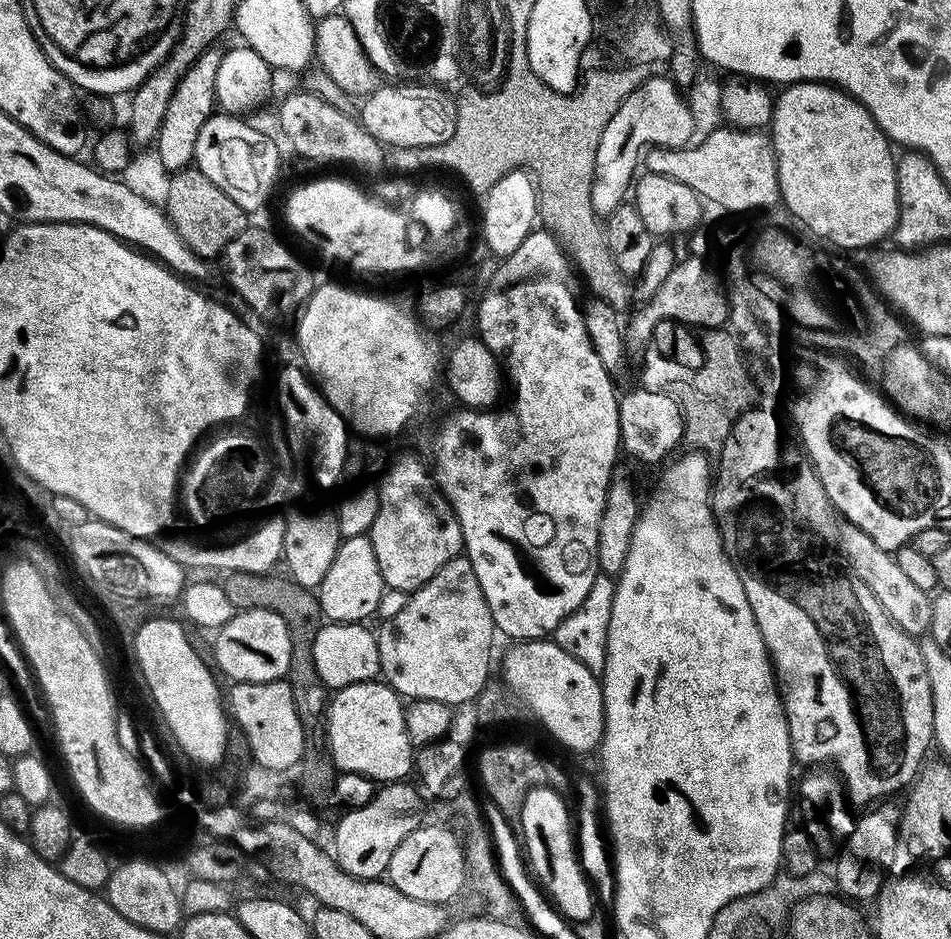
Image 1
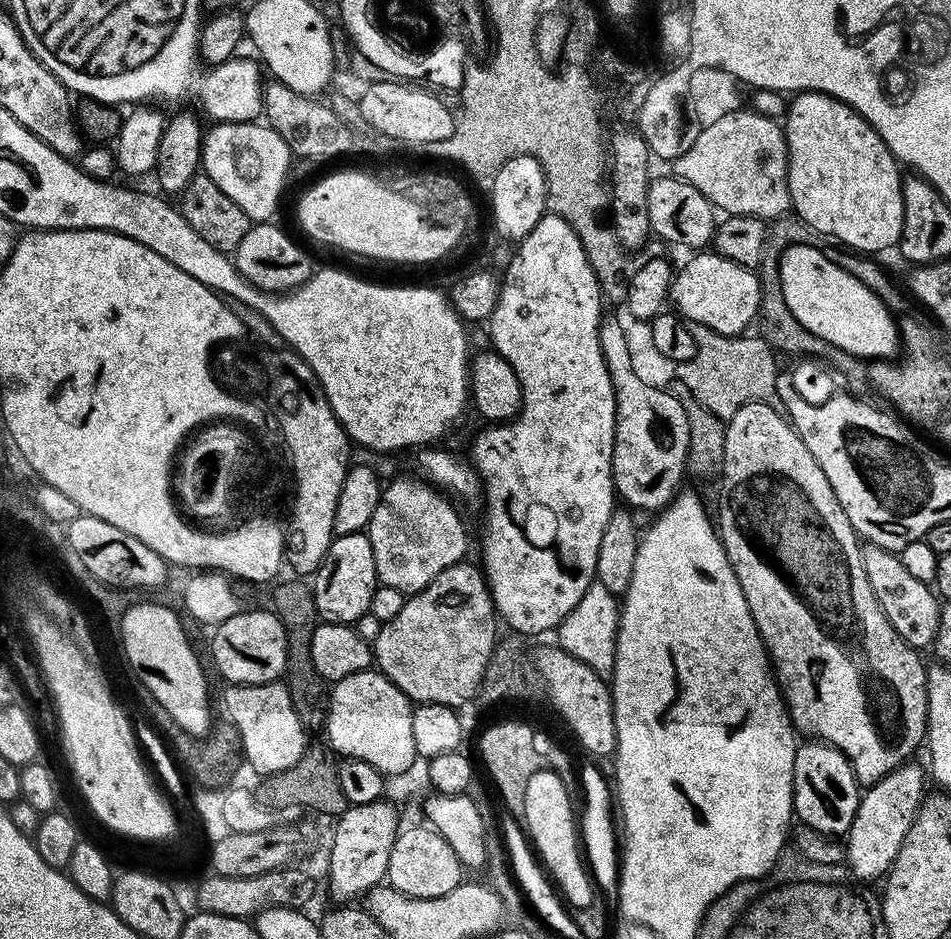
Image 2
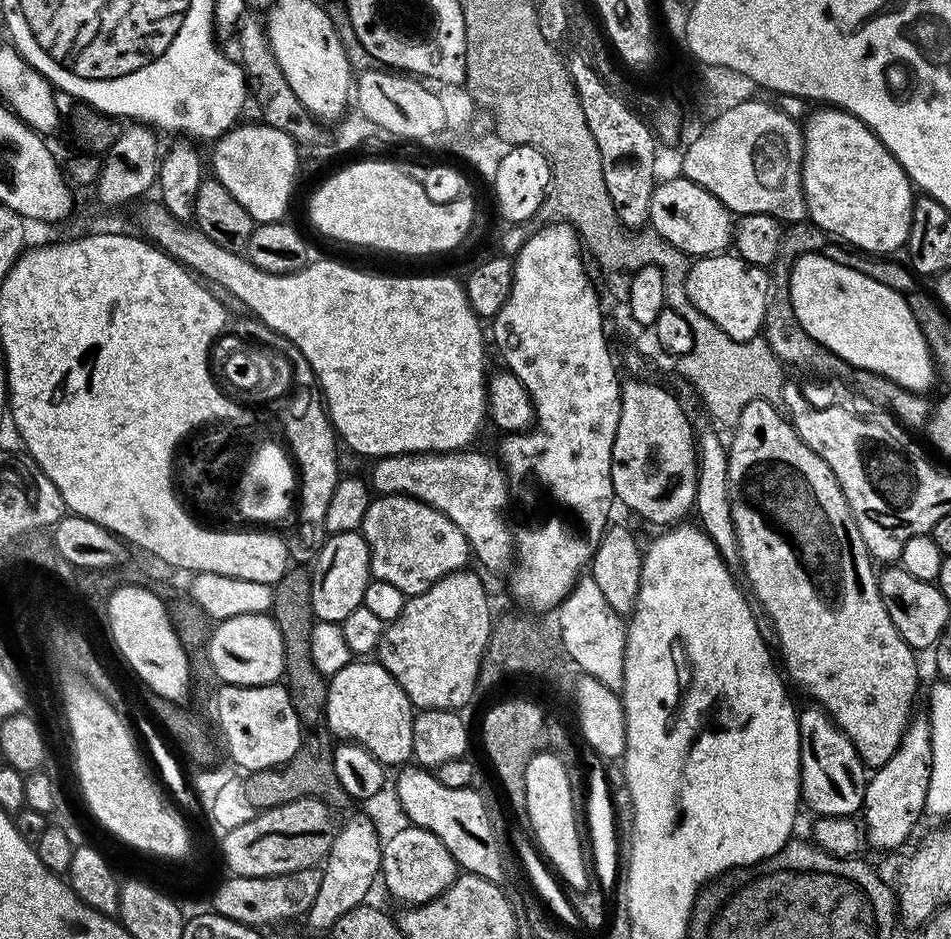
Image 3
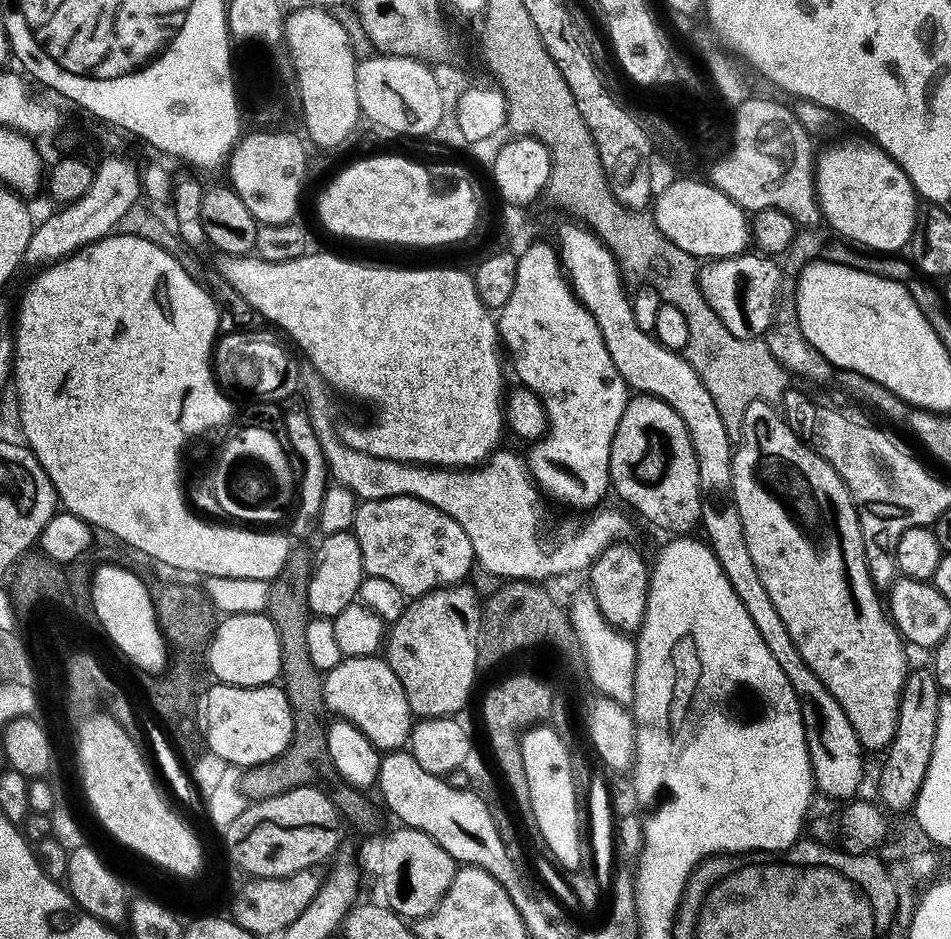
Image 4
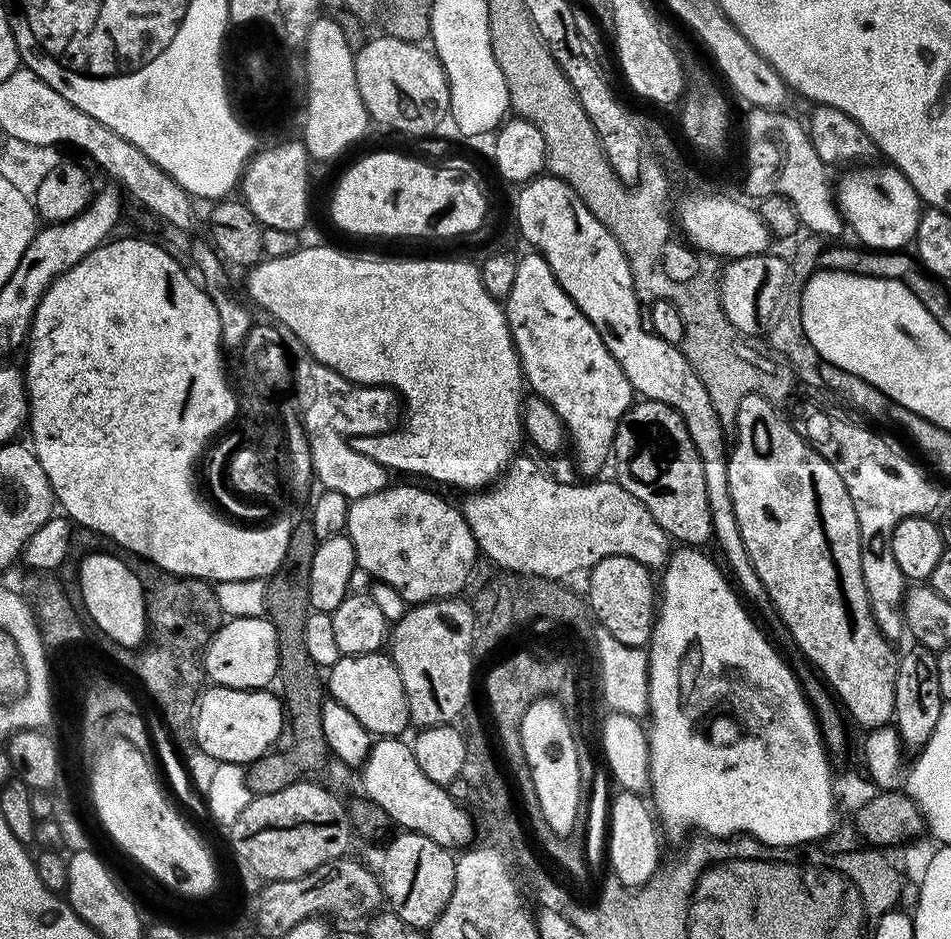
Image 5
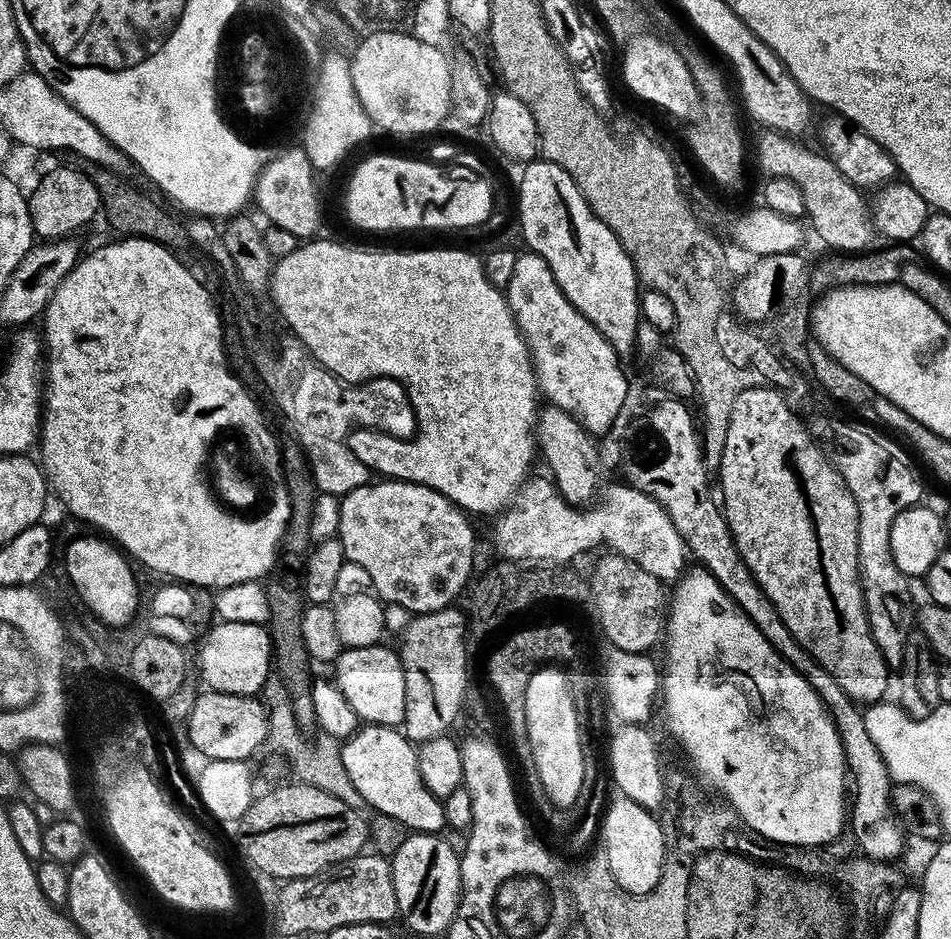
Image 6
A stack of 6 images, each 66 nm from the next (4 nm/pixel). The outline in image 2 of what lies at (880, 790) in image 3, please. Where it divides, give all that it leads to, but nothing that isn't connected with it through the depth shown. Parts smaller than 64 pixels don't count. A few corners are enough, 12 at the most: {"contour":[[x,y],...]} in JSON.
{"contour":[[899,764],[863,789],[846,834],[860,882],[887,877],[924,801],[926,772]]}

